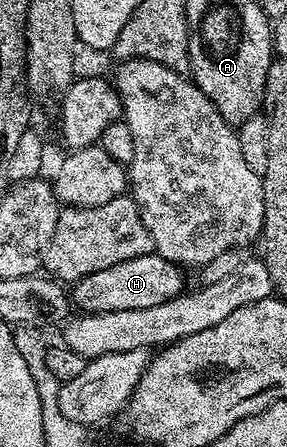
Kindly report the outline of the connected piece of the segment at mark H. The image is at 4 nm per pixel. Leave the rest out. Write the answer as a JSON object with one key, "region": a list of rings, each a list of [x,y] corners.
{"region":[[[156,252],[140,254],[138,258],[123,260],[123,264],[115,264],[111,268],[103,268],[91,276],[82,278],[80,282],[72,287],[71,302],[73,300],[74,304],[78,306],[76,308],[78,311],[87,314],[123,312],[131,308],[151,308],[155,304],[163,304],[167,300],[177,297],[178,294],[186,289],[184,272],[186,273],[178,263],[164,258],[162,254]]]}

